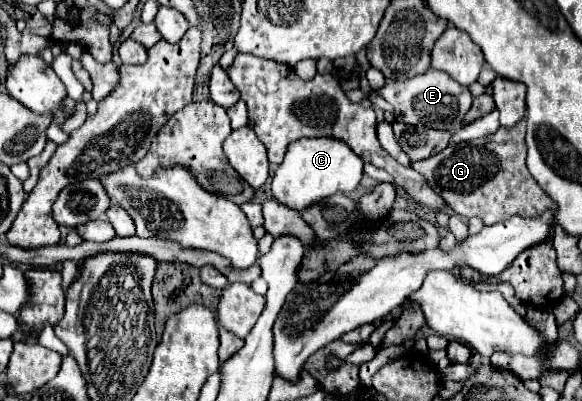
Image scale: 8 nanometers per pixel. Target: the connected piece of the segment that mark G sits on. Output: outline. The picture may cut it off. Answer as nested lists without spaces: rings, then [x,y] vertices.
[[[520,120],[514,128],[500,126],[494,136],[480,138],[474,144],[450,144],[432,158],[412,162],[412,168],[420,172],[430,182],[432,190],[444,198],[446,206],[460,216],[478,216],[484,220],[484,224],[496,224],[512,216],[536,218],[544,214],[544,210],[552,210],[554,202],[548,198],[548,194],[544,194],[540,184],[526,168],[524,136],[526,120]]]

